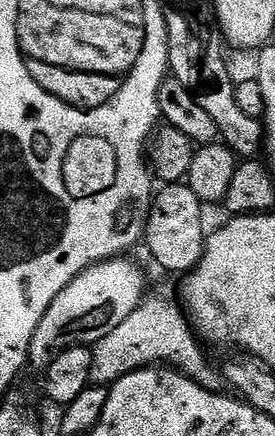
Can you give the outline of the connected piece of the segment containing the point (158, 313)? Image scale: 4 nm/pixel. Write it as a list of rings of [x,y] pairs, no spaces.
[[[147,294],[141,305],[132,309],[132,313],[128,313],[128,317],[124,317],[124,321],[120,321],[120,325],[112,329],[112,333],[93,344],[91,384],[112,385],[141,367],[161,365],[188,376],[196,381],[196,385],[209,391],[227,390],[228,384],[221,370],[217,366],[214,368],[206,360],[206,355],[202,352],[203,344],[190,326],[183,304],[177,298],[174,299],[169,299],[166,295]]]

